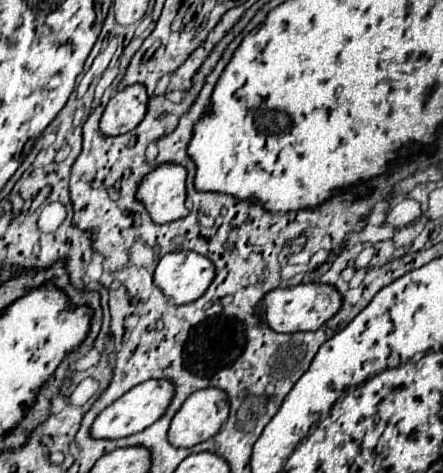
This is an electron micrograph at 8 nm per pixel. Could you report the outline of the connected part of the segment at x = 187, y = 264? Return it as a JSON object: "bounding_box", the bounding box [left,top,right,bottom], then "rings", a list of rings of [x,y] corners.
{"bounding_box":[154,251,214,305],"rings":[[[174,251],[158,261],[154,285],[176,305],[198,299],[214,281],[214,265],[194,251]]]}

